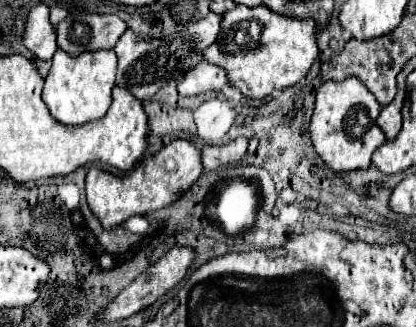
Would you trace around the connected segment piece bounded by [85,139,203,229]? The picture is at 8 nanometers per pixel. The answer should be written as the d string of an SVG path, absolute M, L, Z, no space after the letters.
M173 139L155 155L143 159L141 165L131 169L125 175L113 175L99 167L91 167L85 177L85 191L89 209L101 221L105 229L117 227L133 215L145 215L149 211L157 211L165 205L177 201L201 175L201 153L187 139Z

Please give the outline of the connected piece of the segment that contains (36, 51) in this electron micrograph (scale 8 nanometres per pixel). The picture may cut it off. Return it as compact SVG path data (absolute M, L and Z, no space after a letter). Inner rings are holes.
M39 3L29 11L25 21L25 31L23 31L23 45L41 61L49 61L57 51L47 5Z

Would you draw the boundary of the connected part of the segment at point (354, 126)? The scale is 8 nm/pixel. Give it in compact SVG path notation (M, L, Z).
M353 77L345 79L343 83L327 81L319 87L309 131L315 151L333 171L367 169L371 165L373 151L379 149L385 141L385 133L381 133L375 123L379 111L381 107L377 105L373 93L361 87L359 81L355 81Z

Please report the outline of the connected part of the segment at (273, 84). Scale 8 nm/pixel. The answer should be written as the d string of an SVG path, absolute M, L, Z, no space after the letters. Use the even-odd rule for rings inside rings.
M235 5L233 9L225 11L221 15L221 31L217 41L203 49L203 59L225 69L229 83L241 89L241 93L247 97L267 97L273 91L295 85L307 75L317 55L319 49L315 43L313 19L285 17L265 9L265 5ZM241 23L245 23L245 47L233 41L233 29Z

